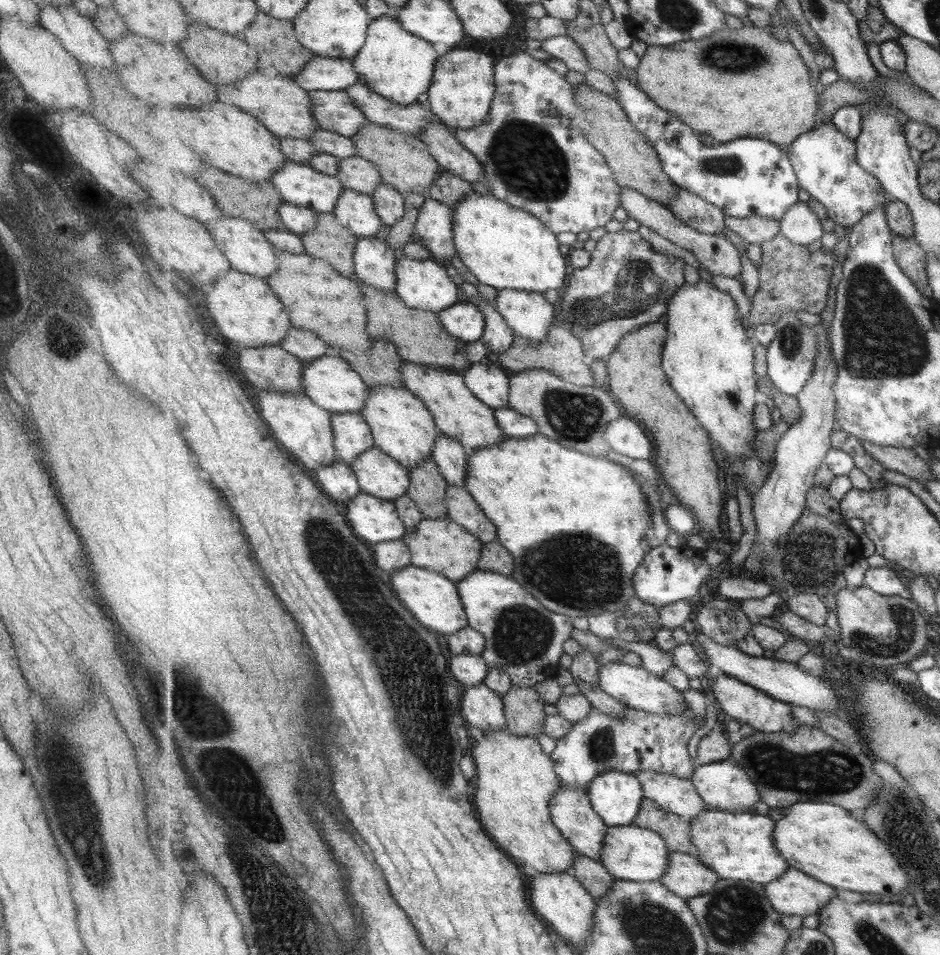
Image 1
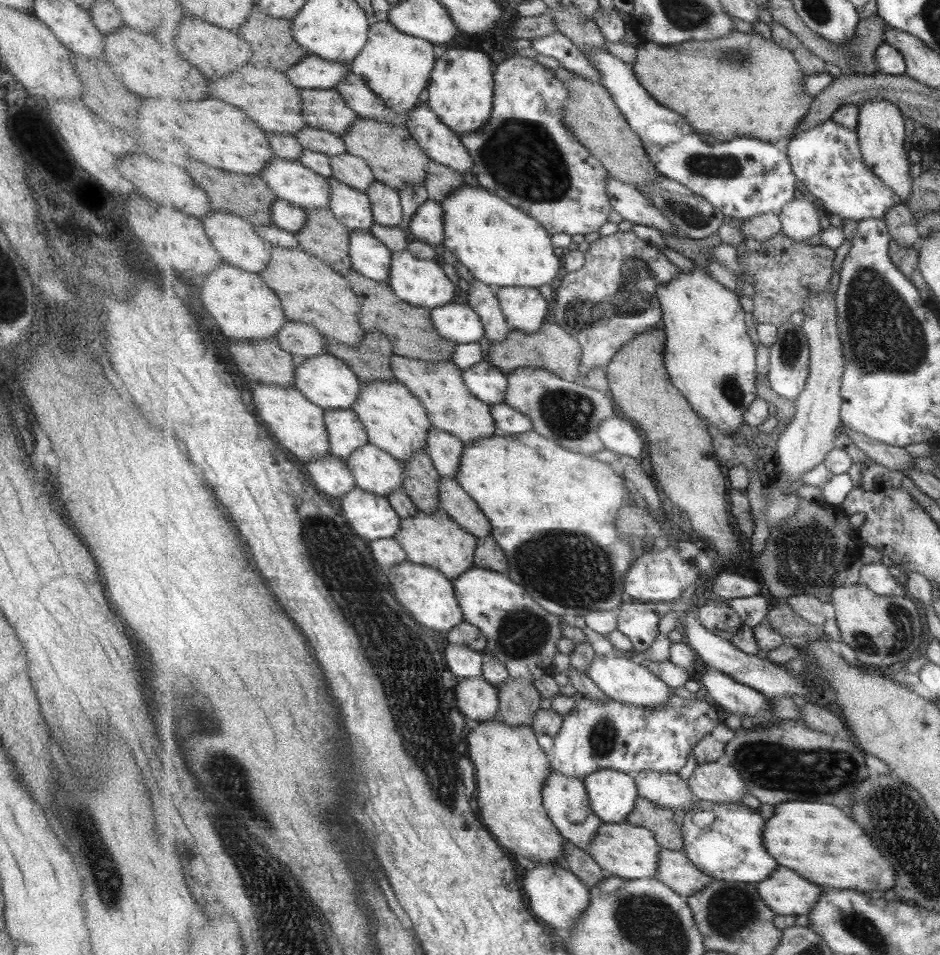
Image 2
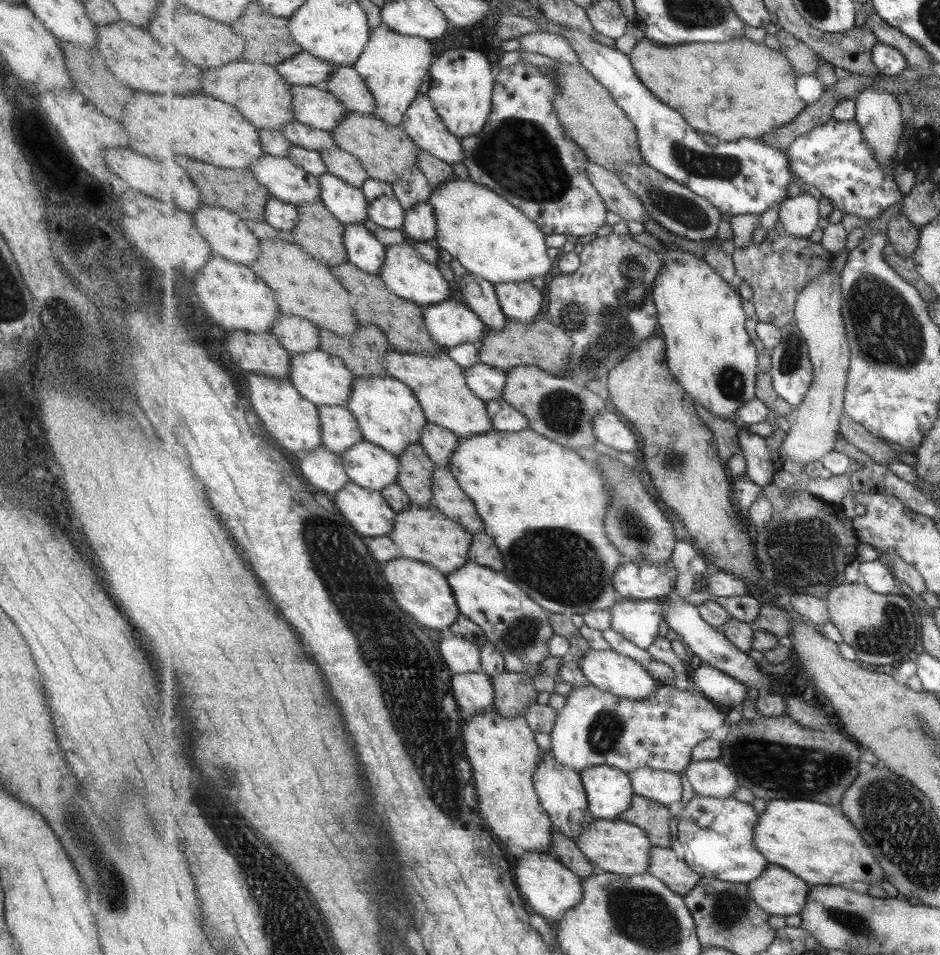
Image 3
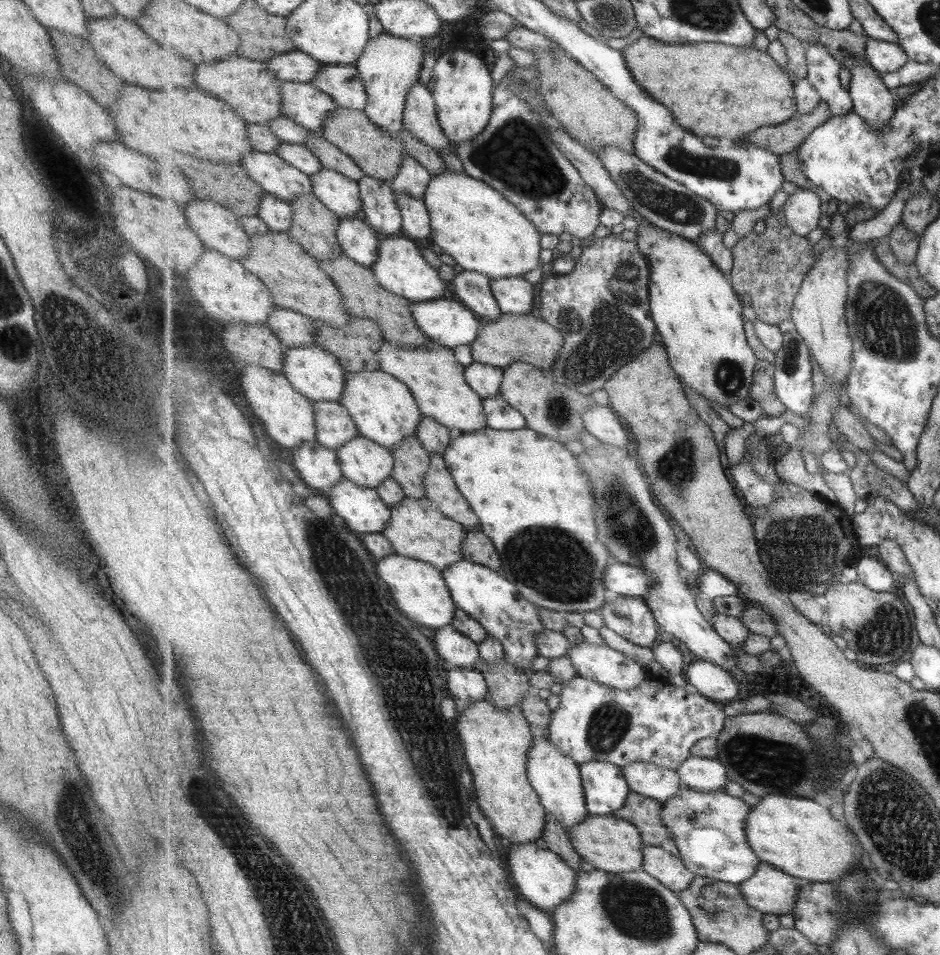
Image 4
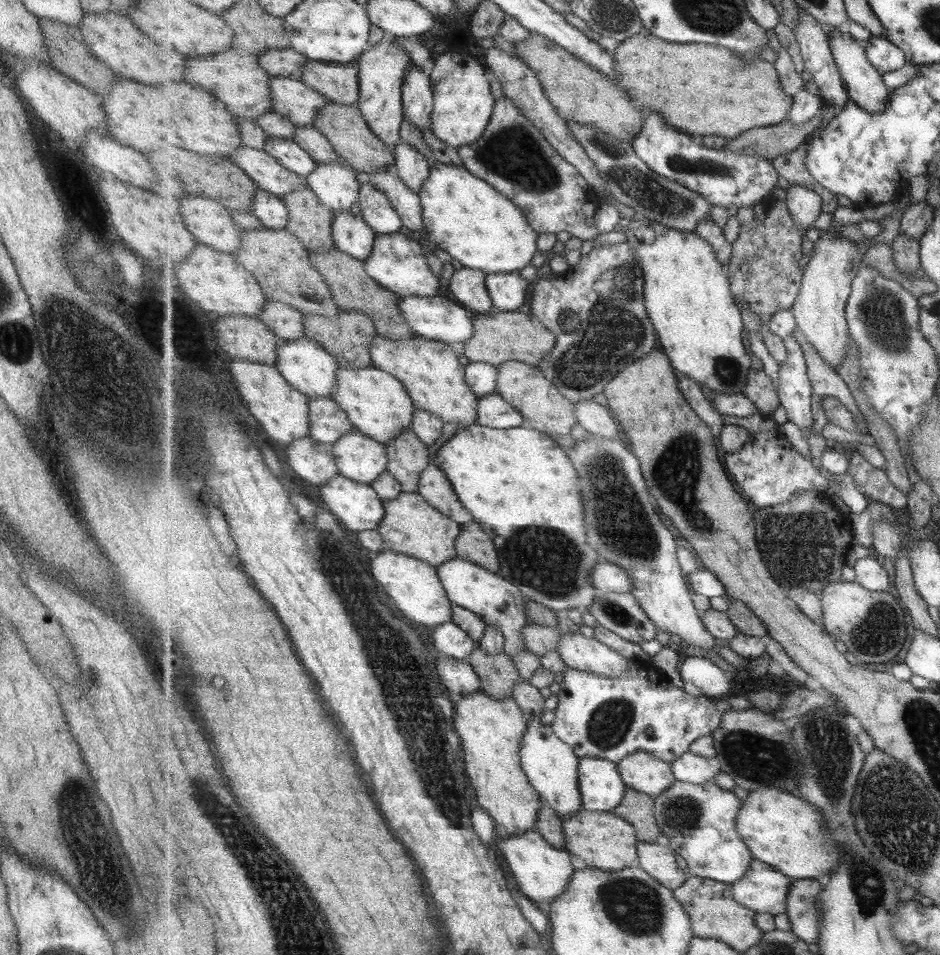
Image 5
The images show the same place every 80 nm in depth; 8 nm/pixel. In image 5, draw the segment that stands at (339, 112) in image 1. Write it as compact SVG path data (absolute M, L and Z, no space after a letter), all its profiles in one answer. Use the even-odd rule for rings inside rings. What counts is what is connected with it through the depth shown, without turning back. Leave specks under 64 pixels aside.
M271 77L270 87L274 112L288 118L299 127L313 127L318 110L331 102L323 93L307 86L301 78Z

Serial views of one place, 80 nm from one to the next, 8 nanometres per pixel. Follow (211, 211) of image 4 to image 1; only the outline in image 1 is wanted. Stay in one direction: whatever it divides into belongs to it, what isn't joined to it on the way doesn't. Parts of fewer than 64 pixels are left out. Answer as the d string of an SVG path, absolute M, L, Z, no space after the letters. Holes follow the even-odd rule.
M223 215L223 218L210 225L210 233L214 236L218 247L227 255L233 269L260 276L266 279L278 271L278 253L274 244L263 236L263 231L256 228L248 219Z

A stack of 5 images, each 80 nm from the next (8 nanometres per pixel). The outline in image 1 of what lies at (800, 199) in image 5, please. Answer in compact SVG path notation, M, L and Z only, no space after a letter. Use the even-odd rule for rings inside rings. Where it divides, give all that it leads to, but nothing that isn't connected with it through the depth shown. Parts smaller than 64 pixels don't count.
M805 202L795 203L791 206L780 224L781 233L798 245L807 246L815 240L822 239L825 234L821 220L815 216L815 212Z

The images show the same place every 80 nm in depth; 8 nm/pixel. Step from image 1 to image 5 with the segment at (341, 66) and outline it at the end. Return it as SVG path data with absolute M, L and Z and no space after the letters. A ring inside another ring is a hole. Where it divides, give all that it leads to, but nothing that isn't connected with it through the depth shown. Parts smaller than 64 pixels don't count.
M291 46L286 49L267 49L258 56L258 59L271 77L293 78L302 76L302 68L309 60Z

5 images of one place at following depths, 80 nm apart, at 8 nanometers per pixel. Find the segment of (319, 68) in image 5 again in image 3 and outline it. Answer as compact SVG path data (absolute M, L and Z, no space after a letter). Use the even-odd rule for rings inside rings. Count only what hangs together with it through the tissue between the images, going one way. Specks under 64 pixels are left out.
M338 65L320 86L337 96L351 112L372 114L376 107L373 93L354 66Z

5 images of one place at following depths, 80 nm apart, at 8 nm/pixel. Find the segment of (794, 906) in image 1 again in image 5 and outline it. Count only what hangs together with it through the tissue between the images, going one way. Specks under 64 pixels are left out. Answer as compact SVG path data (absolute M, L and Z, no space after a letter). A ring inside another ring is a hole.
M753 859L747 874L731 884L732 895L739 904L775 917L786 913L787 893L793 881L770 864Z

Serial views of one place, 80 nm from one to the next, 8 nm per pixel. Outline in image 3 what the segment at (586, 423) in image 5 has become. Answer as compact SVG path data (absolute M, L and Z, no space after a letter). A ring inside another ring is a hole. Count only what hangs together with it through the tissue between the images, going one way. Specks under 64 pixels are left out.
M601 411L594 416L594 433L597 440L619 452L636 452L639 446L634 428L618 412Z

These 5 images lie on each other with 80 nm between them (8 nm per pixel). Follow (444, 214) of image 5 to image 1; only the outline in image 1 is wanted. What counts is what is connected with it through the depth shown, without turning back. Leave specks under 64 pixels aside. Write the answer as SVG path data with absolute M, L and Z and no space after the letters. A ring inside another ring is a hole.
M490 192L463 197L454 207L454 241L462 262L483 284L495 290L558 291L567 276L567 255L559 252L559 240L539 218L499 200Z

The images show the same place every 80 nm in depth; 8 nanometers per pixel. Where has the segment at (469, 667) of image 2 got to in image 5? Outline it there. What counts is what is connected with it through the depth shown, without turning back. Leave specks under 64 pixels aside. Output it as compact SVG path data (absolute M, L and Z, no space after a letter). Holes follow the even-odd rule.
M451 620L432 630L435 634L431 636L431 642L437 653L447 655L447 658L469 662L470 654L477 648L478 642L470 638L465 629Z

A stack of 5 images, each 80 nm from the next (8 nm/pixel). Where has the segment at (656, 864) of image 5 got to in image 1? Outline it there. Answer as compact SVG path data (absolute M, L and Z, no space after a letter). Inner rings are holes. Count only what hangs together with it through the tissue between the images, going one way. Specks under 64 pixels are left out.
M670 852L669 866L660 878L667 888L688 900L707 894L720 876L707 868L694 854Z

